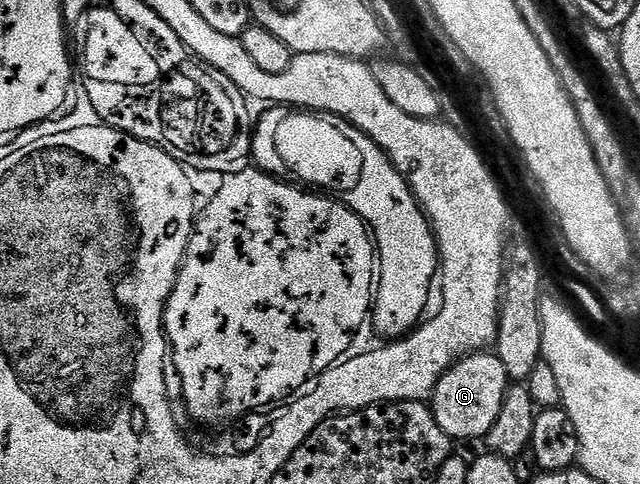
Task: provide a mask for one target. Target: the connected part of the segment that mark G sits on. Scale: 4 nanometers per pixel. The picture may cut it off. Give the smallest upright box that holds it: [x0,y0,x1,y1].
[429,350,509,441]

